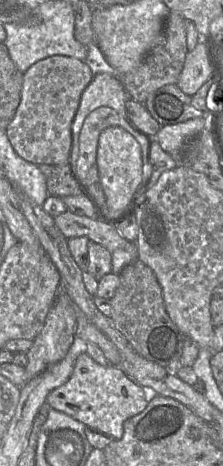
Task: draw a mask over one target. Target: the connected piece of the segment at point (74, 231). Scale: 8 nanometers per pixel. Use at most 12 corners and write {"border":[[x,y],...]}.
{"border":[[66,211],[54,222],[66,239],[87,237],[111,253],[129,244],[117,226]]}

